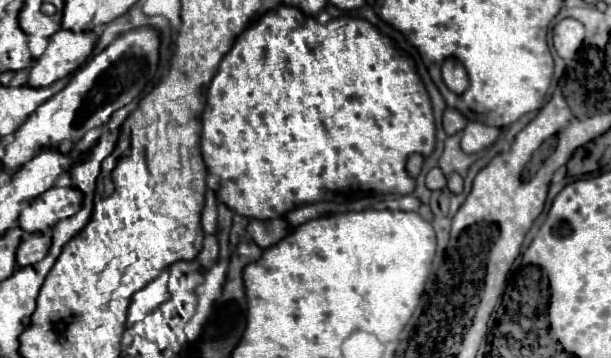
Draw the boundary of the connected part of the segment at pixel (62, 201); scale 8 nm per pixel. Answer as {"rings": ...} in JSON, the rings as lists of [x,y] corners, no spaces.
{"rings":[[[53,187],[37,197],[19,215],[23,231],[49,231],[57,221],[75,215],[83,205],[83,193],[77,187]]]}

